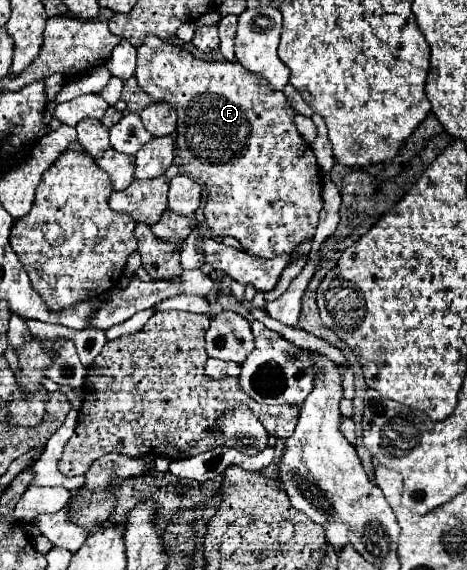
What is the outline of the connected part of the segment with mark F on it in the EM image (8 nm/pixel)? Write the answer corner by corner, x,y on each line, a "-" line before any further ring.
153,33
137,49
135,77
153,101
169,101
177,111
177,153
183,171
203,183
207,191
205,221
219,237
235,237
245,253
273,259
281,253
293,253
301,241
315,235
319,211
323,209
323,179
313,151
311,157
305,157
309,145
295,129
293,117
297,111
281,91
273,91
263,77
245,71
241,63
201,61
187,49
161,41

